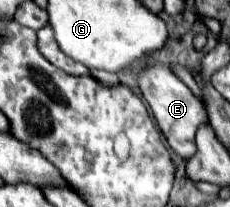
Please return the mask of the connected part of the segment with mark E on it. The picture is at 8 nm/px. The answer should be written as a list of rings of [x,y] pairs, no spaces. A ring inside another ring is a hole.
[[[153,65],[149,69],[145,69],[139,77],[139,89],[145,97],[145,101],[149,103],[153,117],[161,129],[161,133],[165,135],[169,147],[181,155],[183,159],[191,159],[195,155],[195,133],[201,125],[209,123],[209,115],[205,109],[205,103],[195,97],[189,87],[165,65]]]

